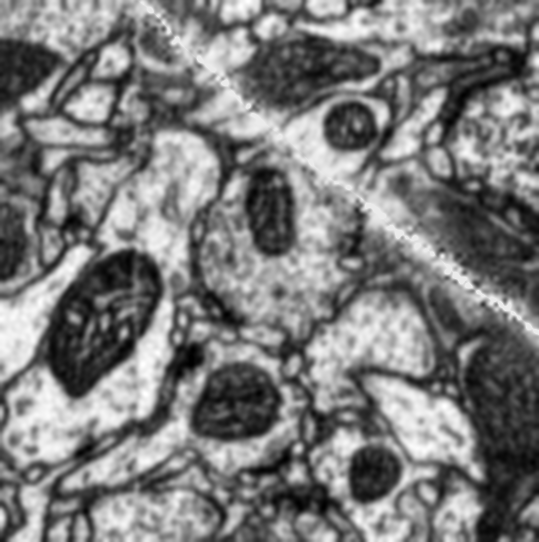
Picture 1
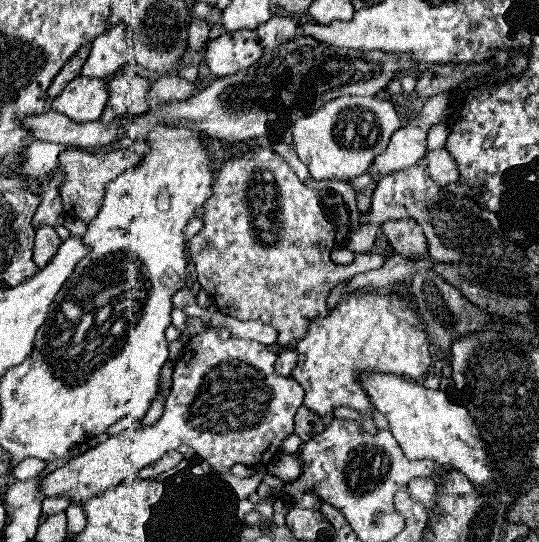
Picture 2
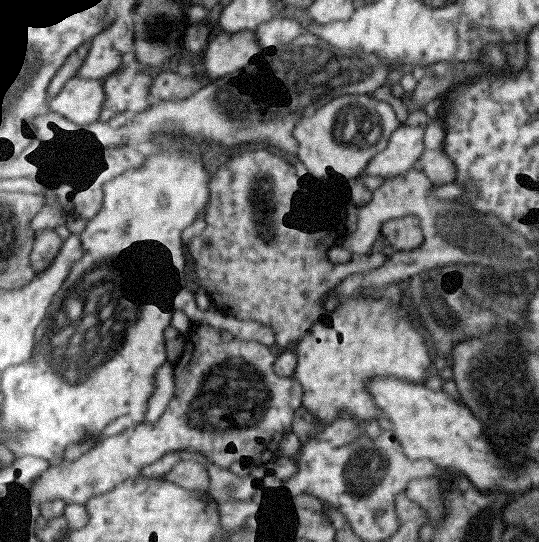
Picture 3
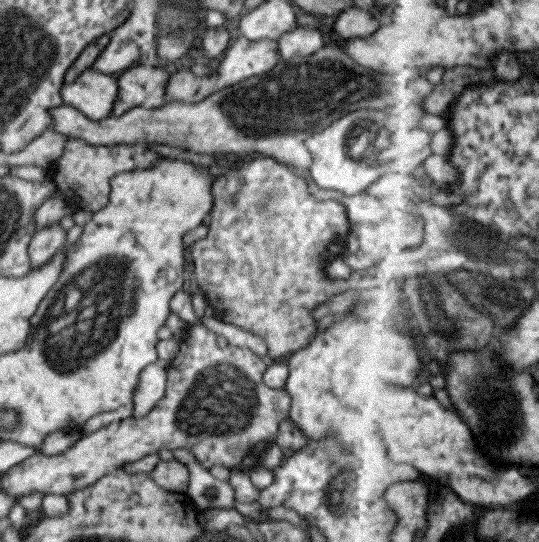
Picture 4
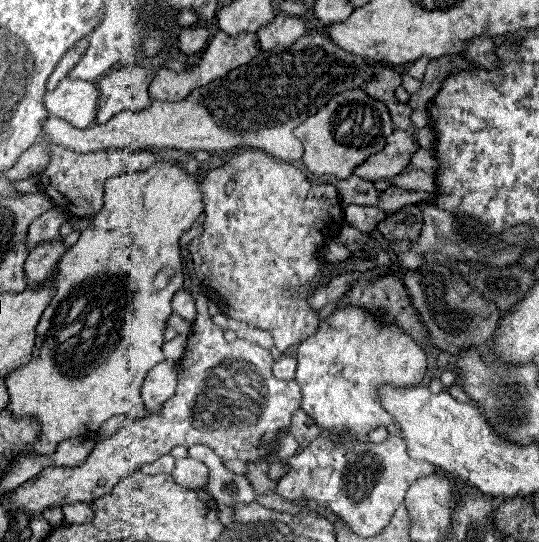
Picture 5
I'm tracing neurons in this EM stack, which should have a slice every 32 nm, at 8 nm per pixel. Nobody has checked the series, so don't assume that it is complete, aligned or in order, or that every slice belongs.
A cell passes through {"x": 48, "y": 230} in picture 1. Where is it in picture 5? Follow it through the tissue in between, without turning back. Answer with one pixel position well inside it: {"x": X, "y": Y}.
{"x": 41, "y": 262}

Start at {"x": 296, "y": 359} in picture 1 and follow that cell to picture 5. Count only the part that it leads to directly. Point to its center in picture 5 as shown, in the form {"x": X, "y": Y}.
{"x": 285, "y": 369}

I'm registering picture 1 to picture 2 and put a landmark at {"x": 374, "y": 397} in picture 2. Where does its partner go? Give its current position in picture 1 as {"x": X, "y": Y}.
{"x": 380, "y": 401}

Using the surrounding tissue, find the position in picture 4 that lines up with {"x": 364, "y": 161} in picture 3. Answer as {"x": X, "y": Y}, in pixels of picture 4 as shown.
{"x": 374, "y": 179}

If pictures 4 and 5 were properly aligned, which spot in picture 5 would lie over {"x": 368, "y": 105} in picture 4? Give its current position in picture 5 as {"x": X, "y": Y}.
{"x": 352, "y": 88}

